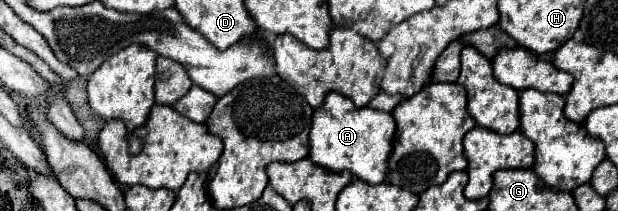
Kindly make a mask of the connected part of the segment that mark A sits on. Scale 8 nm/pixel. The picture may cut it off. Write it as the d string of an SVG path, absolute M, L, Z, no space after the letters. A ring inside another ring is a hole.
M329 93L325 103L313 113L313 127L309 133L309 159L331 171L351 171L357 179L367 183L385 183L387 159L393 151L395 119L391 113L371 107L355 107L351 99L339 93Z

